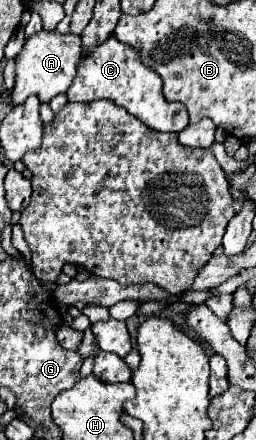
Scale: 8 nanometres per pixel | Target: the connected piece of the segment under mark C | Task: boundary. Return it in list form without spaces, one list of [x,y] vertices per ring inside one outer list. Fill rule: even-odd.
[[[115,35],[81,55],[73,85],[67,89],[67,97],[69,101],[109,99],[115,105],[127,109],[133,117],[141,119],[141,123],[145,123],[153,131],[179,133],[189,123],[185,107],[181,107],[181,103],[169,103],[161,95],[161,77],[153,69],[143,65],[135,47],[121,43]]]

